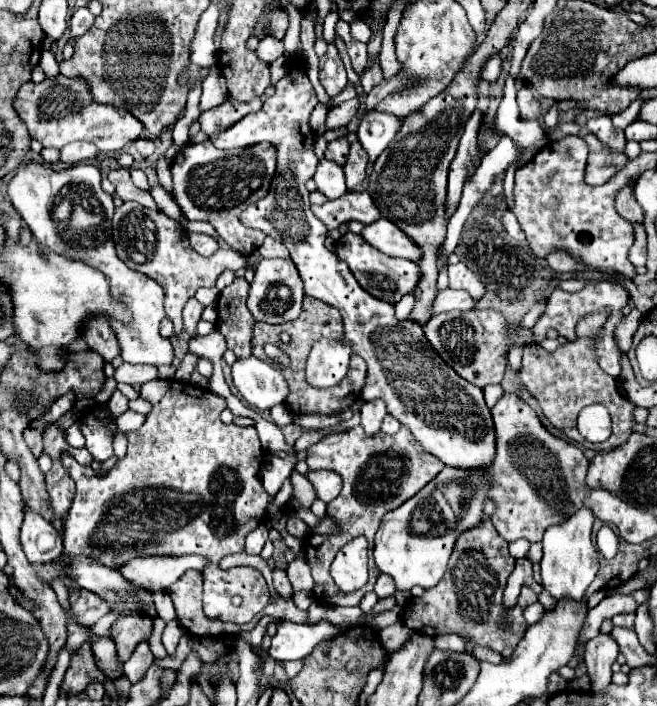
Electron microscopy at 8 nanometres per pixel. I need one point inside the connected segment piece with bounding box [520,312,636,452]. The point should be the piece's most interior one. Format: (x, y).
(564, 381)

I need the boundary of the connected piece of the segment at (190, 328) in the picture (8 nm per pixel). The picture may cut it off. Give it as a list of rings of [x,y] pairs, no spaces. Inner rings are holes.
[[[190,298],[190,302],[184,306],[184,314],[182,314],[184,330],[190,334],[190,338],[198,336],[196,334],[196,324],[198,324],[198,320],[202,316],[202,310],[204,310],[204,306],[196,298]]]

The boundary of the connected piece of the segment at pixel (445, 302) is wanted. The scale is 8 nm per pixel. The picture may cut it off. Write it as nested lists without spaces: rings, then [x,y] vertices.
[[[446,288],[446,290],[438,292],[434,306],[432,306],[432,312],[442,314],[442,312],[448,312],[448,310],[472,310],[476,306],[476,302],[478,300],[472,298],[466,290]]]

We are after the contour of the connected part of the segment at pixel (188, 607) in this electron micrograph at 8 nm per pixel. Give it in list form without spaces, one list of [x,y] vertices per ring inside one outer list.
[[[186,570],[176,584],[166,590],[176,606],[180,624],[198,638],[218,638],[224,634],[240,634],[254,628],[254,622],[236,626],[230,622],[214,622],[202,614],[202,572]]]

